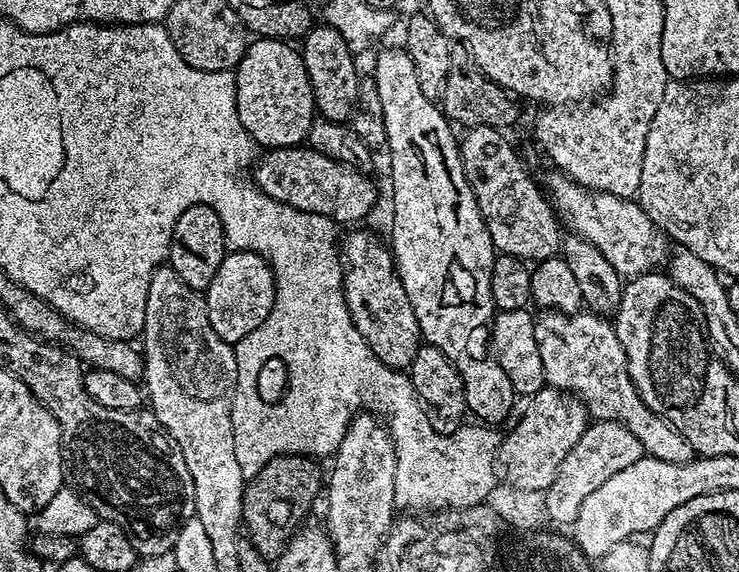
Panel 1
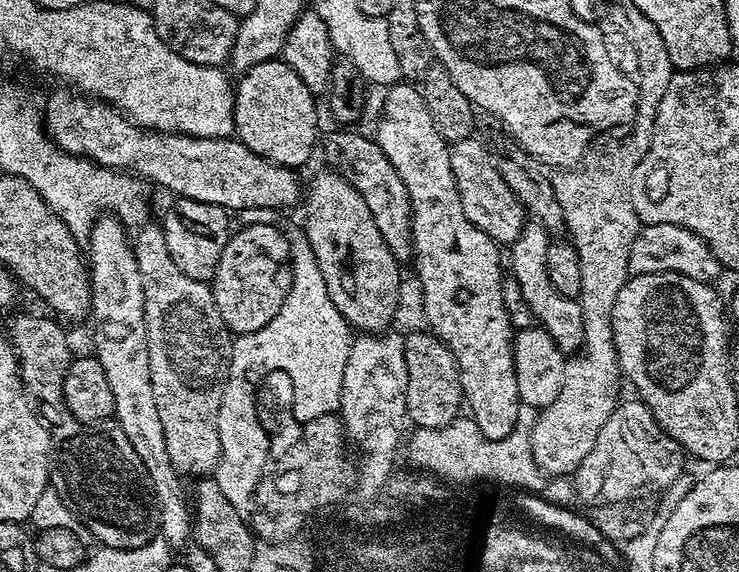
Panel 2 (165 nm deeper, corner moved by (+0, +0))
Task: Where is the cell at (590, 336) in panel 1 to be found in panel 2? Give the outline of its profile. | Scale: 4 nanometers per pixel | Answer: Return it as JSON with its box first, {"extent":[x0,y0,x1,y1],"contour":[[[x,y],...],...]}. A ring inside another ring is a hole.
{"extent":[510,219,584,354],"contour":[[[529,219],[516,241],[510,246],[512,252],[510,274],[518,278],[518,286],[522,286],[522,295],[526,297],[526,302],[530,302],[530,310],[536,316],[539,327],[549,332],[550,338],[557,343],[563,353],[572,354],[584,343],[584,319],[579,299],[554,290],[546,274],[546,250],[549,243],[550,233],[540,225],[539,220]]]}

